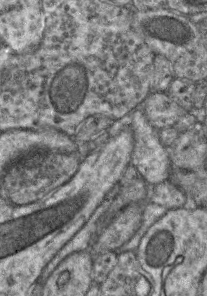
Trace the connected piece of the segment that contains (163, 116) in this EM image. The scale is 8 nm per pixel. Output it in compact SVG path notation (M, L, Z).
M151 91L139 105L149 123L157 130L174 126L177 120L187 113L167 92Z

